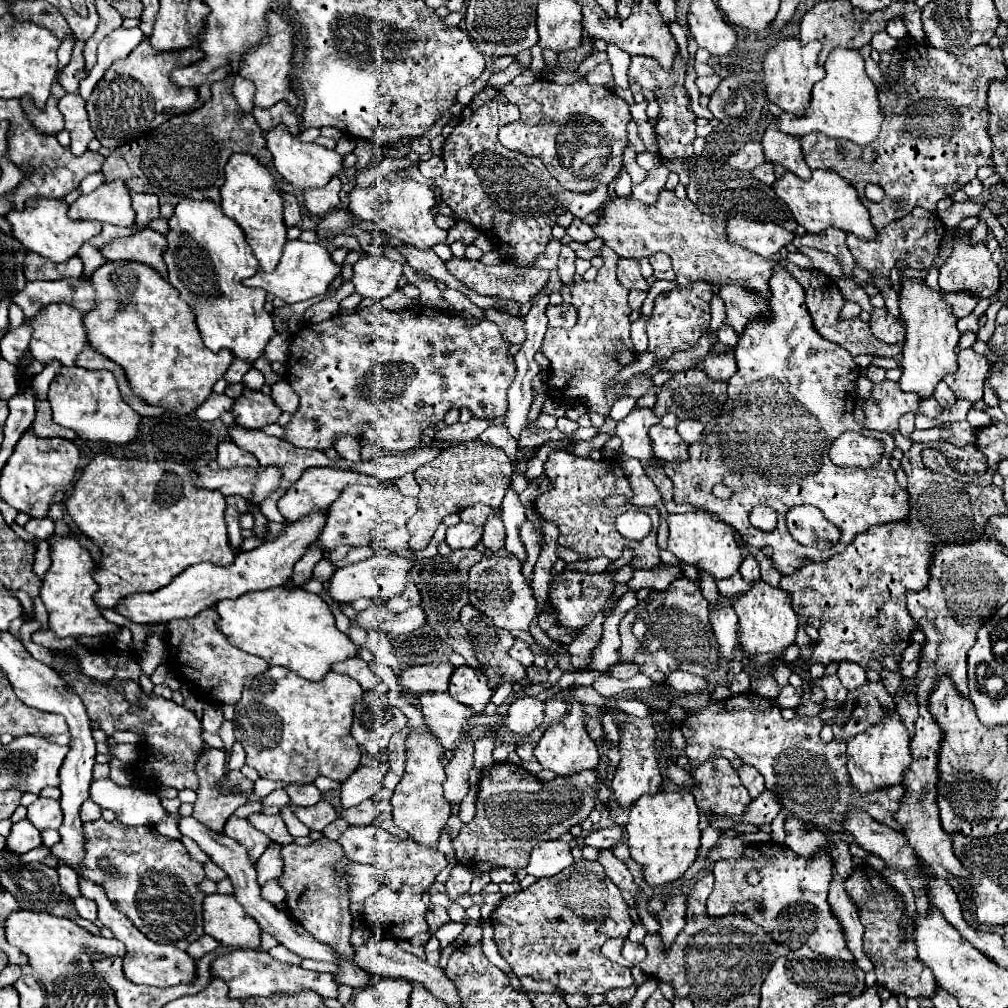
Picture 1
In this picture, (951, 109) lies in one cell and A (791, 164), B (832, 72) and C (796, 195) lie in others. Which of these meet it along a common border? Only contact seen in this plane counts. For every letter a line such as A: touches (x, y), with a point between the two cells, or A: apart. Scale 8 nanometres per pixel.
A: touches (802, 155)
B: touches (850, 140)
C: touches (854, 189)

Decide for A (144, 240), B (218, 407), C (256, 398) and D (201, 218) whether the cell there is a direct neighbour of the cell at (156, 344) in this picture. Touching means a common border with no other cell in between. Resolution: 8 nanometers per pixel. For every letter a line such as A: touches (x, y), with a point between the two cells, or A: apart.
A: touches (141, 263)
B: touches (203, 403)
C: apart
D: touches (195, 322)

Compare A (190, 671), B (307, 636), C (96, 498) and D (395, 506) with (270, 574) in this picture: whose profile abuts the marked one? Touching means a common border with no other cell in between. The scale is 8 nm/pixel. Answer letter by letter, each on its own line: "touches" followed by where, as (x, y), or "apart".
A: touches (192, 616)
B: touches (250, 591)
C: touches (174, 578)
D: touches (323, 525)

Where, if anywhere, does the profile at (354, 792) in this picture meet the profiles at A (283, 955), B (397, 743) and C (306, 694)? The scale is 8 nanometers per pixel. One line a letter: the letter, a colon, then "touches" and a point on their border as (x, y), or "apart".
A: apart
B: touches (387, 763)
C: touches (350, 774)

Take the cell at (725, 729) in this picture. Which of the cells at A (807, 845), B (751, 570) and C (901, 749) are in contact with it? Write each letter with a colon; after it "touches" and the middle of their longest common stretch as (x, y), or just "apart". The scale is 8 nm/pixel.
A: touches (805, 823)
B: apart
C: touches (851, 779)

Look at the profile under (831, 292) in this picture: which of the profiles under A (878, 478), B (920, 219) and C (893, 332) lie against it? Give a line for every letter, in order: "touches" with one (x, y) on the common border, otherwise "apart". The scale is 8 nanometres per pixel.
A: touches (810, 314)
B: apart
C: touches (880, 339)

